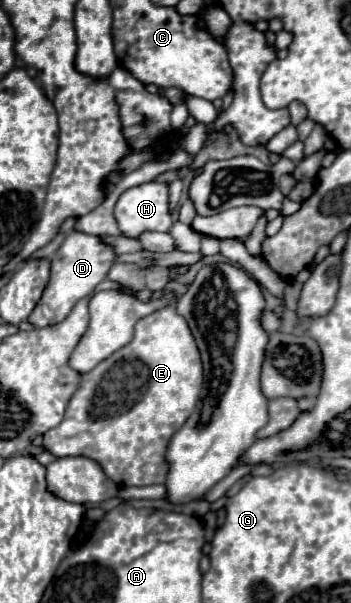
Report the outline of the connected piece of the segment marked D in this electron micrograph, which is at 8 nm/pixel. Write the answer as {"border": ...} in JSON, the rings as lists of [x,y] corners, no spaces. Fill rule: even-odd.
{"border":[[[71,231],[63,245],[57,249],[55,253],[57,257],[51,261],[51,279],[37,303],[37,307],[33,309],[33,313],[27,317],[27,321],[35,327],[49,327],[49,325],[57,325],[61,323],[73,309],[73,305],[91,295],[93,289],[105,279],[111,263],[115,261],[115,253],[111,251],[111,247],[103,245],[99,241],[99,237],[93,235],[85,235],[85,233],[77,233]]]}

